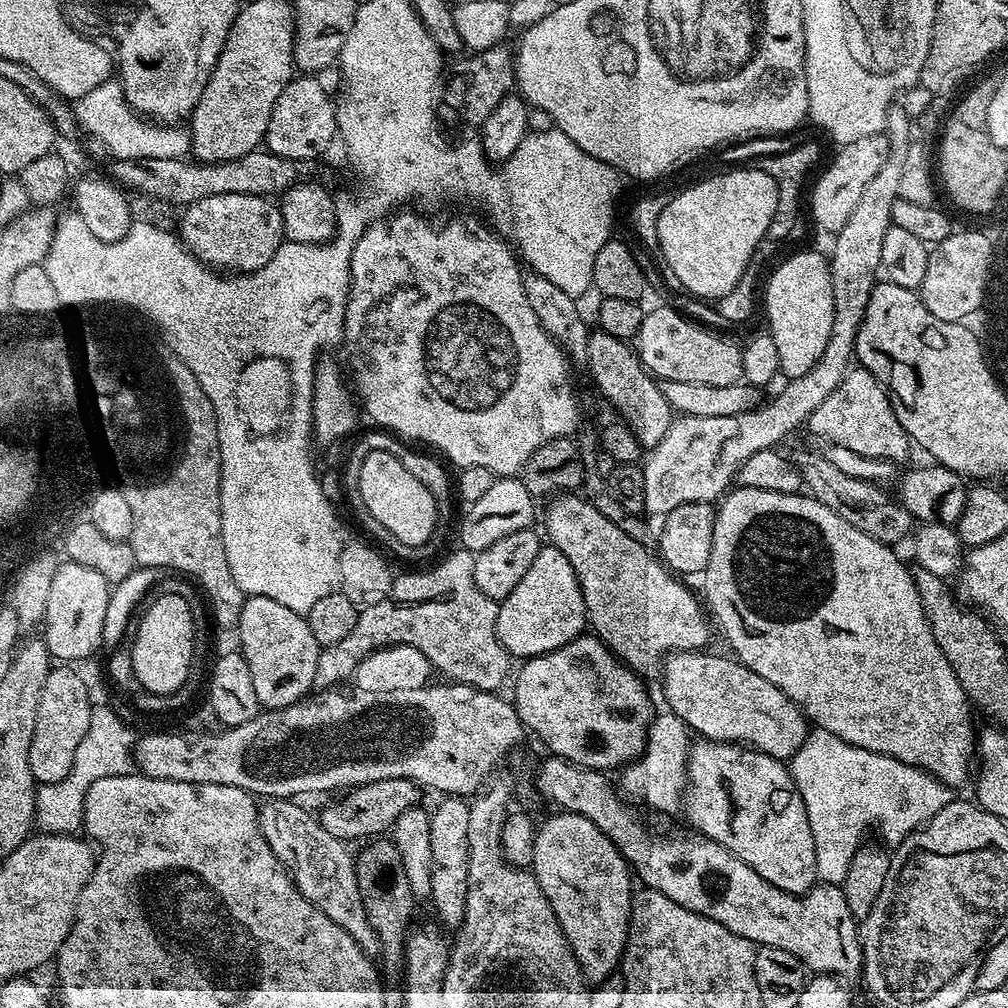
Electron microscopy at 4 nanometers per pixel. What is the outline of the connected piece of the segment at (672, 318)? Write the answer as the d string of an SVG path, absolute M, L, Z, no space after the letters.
M648 308L634 338L636 356L657 381L702 383L703 386L730 386L741 383L741 345L687 320L672 308Z

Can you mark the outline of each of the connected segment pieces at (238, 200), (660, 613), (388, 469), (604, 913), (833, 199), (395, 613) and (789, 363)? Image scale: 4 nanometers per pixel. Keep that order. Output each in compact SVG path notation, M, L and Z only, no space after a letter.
M214 194L214 198L202 198L198 202L187 205L180 216L180 243L200 261L213 269L223 270L228 274L247 274L256 272L278 250L285 239L284 223L280 217L279 207L271 199L263 196L247 196L246 194Z
M560 494L552 502L544 516L543 531L546 536L548 531L548 536L552 539L549 540L551 547L562 550L562 554L566 554L566 562L574 566L591 631L627 668L631 668L641 678L652 675L655 677L669 653L694 652L709 647L710 620L701 601L698 598L696 601L695 596L682 584L684 582L673 575L653 553L653 557L648 553L647 543L630 538L626 530L600 514L583 495Z
M366 454L361 469L358 470L357 489L362 494L366 510L374 514L382 526L390 530L402 544L416 549L433 534L438 521L436 500L430 490L426 490L426 486L422 486L422 482L418 482L418 478L414 478L414 474L410 474L410 470L406 470L406 466L394 458L394 454Z
M563 810L555 813L544 825L540 824L535 829L534 854L530 865L530 871L536 877L542 894L550 902L558 922L562 926L564 936L572 947L576 960L584 972L584 979L589 985L595 986L608 979L619 969L620 962L624 958L624 947L628 941L628 923L632 913L632 898L634 887L634 876L624 856L610 842L590 818L582 818L582 814L565 812Z
M884 134L863 136L843 145L839 151L812 188L812 220L822 231L830 234L837 234L846 226L847 219L862 198L862 190L869 185L878 170L882 169L888 154L888 140Z
M455 550L441 564L433 566L429 572L408 572L405 576L397 575L392 582L390 594L382 602L360 608L358 622L354 622L354 630L342 638L342 642L334 642L334 646L323 649L318 658L316 671L317 689L323 690L339 685L348 675L355 673L367 661L372 652L389 645L409 644L420 650L429 660L431 667L441 672L445 681L454 684L468 684L481 692L500 690L504 679L508 676L510 657L496 633L497 601L486 598L482 590L478 590L478 582L474 582L475 555L463 550Z
M796 252L772 272L764 292L764 308L768 311L767 331L778 346L780 376L793 380L802 378L826 350L834 325L835 298L829 257L820 252Z

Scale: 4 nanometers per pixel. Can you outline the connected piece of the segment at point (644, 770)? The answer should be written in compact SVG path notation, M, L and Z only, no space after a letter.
M664 710L648 727L648 745L644 753L623 769L619 787L629 801L641 800L656 812L672 812L681 807L688 782L689 726L672 711Z

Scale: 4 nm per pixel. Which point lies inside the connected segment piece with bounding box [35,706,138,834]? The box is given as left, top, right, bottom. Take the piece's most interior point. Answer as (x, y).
(107, 751)

